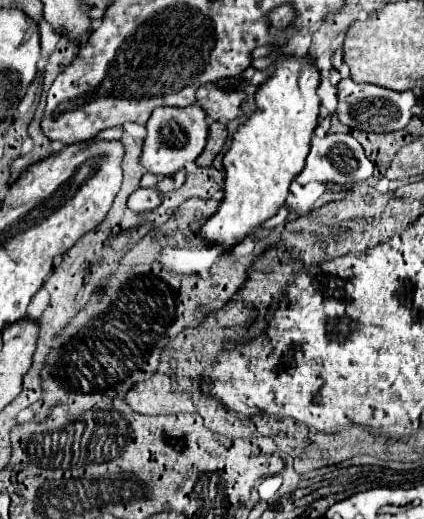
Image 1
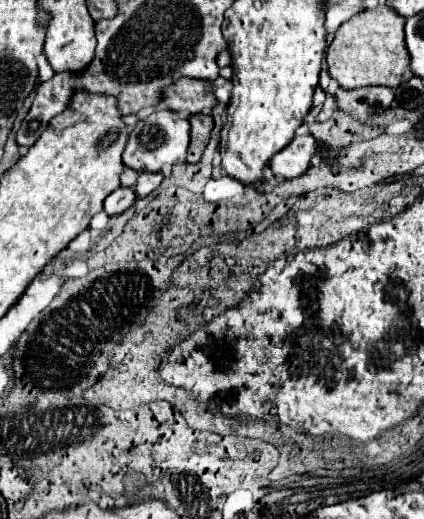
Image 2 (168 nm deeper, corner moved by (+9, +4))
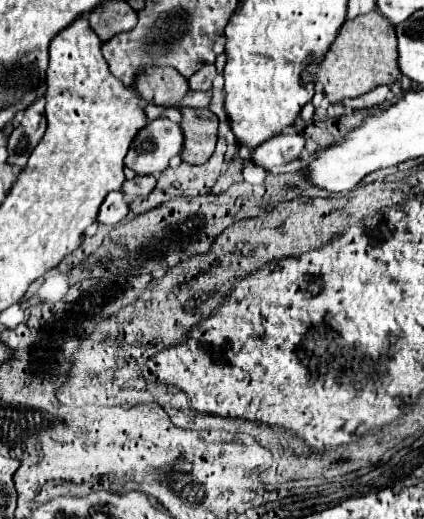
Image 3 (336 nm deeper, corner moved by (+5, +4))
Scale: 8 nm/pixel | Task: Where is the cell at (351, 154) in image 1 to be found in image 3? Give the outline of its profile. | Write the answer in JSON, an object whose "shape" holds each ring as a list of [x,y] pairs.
{"shape":[[[285,131],[285,135],[277,135],[275,139],[263,143],[263,147],[257,147],[253,151],[253,161],[267,171],[277,171],[287,163],[297,161],[303,149],[305,139],[295,131]]]}

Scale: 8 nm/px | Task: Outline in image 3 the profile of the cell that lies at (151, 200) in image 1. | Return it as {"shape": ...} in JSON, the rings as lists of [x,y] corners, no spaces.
{"shape":[[[111,191],[107,195],[107,199],[103,201],[103,207],[99,209],[99,219],[97,223],[105,223],[105,225],[115,225],[121,219],[125,219],[129,211],[129,203],[123,195],[123,191]]]}

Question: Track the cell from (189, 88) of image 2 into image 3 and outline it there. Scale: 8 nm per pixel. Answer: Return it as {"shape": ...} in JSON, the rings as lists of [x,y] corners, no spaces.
{"shape":[[[155,67],[155,71],[139,75],[135,87],[147,103],[155,103],[159,107],[175,107],[191,91],[187,79],[171,67]]]}

